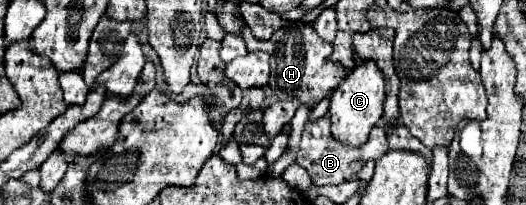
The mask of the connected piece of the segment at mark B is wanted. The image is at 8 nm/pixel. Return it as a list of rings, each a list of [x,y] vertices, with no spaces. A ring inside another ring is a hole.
[[[321,117],[321,119],[305,123],[301,147],[299,147],[299,153],[297,153],[297,163],[303,169],[307,169],[307,173],[313,179],[313,185],[341,185],[341,183],[345,183],[349,179],[355,179],[357,173],[363,169],[363,165],[369,159],[379,159],[387,151],[389,151],[389,147],[387,147],[387,139],[385,139],[385,129],[383,127],[375,125],[371,129],[371,133],[369,133],[369,139],[361,147],[351,147],[347,143],[337,141],[331,135],[331,119],[329,117]]]

